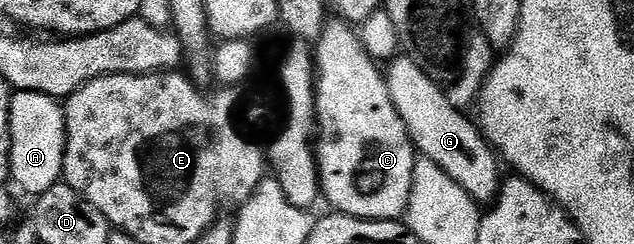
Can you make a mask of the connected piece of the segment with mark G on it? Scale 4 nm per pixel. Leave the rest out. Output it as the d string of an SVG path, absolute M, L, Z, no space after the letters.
M398 57L388 67L391 99L395 101L395 109L399 109L399 117L403 117L407 125L414 148L424 158L435 161L435 165L439 165L439 169L443 169L443 173L451 177L456 185L462 186L478 205L496 203L503 182L502 164L498 152L489 146L481 134L480 126L474 120L472 123L457 108L460 106L448 98L446 88L438 80L432 79L414 59Z

